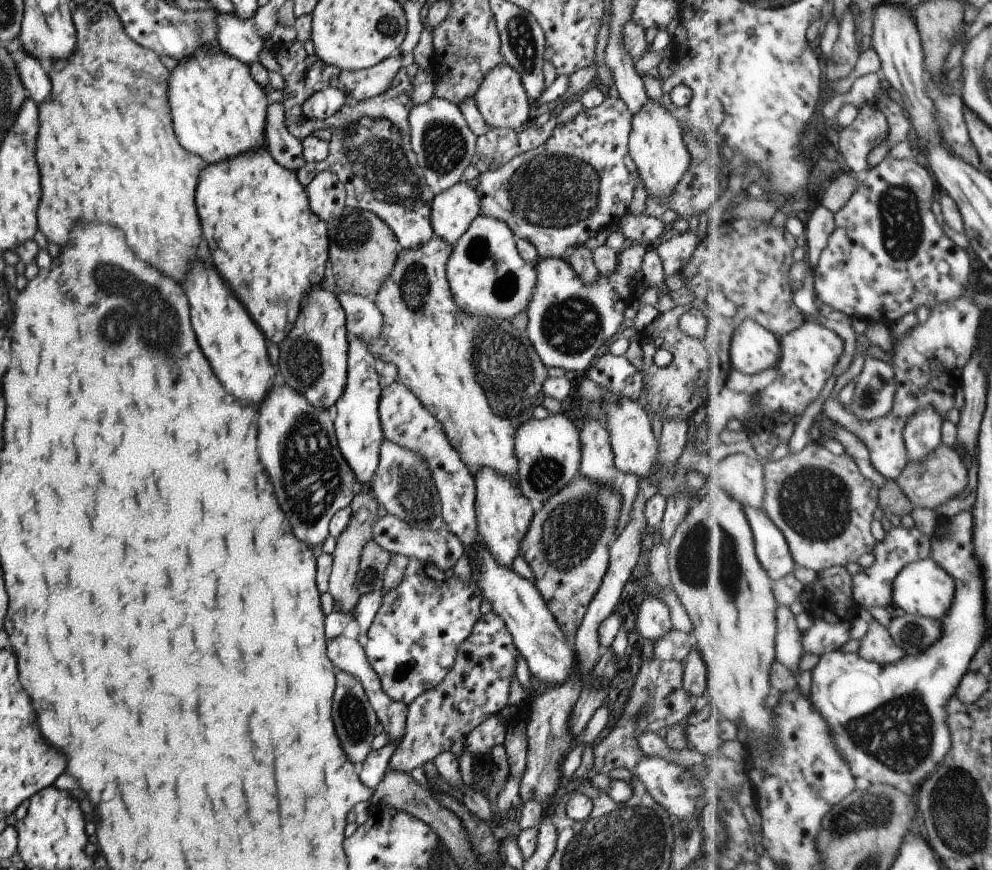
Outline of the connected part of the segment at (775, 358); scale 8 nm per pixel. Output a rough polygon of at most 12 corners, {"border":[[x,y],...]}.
{"border":[[754,319],[736,329],[733,369],[778,368],[777,333]]}

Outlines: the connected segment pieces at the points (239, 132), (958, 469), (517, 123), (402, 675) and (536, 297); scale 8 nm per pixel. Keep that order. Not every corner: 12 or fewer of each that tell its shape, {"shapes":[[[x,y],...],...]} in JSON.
{"shapes":[[[198,50],[168,78],[174,134],[207,164],[267,146],[265,89]],[[942,444],[898,479],[917,508],[960,496],[968,465]],[[502,62],[474,98],[491,129],[518,130],[532,105],[520,74]],[[416,558],[363,646],[408,706],[440,684],[482,591]],[[649,246],[582,284],[565,258],[533,263],[526,333],[547,369],[585,375],[637,299]]]}

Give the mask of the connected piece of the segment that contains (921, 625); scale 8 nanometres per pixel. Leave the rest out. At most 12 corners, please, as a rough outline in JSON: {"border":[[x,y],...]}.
{"border":[[901,610],[889,629],[909,656],[945,635],[942,619]]}

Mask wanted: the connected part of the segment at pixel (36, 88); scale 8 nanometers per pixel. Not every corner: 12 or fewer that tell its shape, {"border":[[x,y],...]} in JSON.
{"border":[[25,51],[14,60],[27,94],[40,106],[52,90],[48,69]]}

